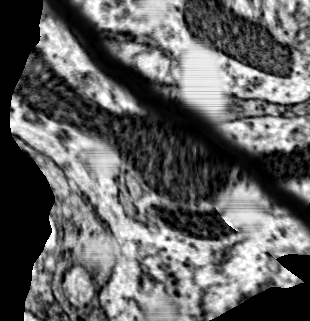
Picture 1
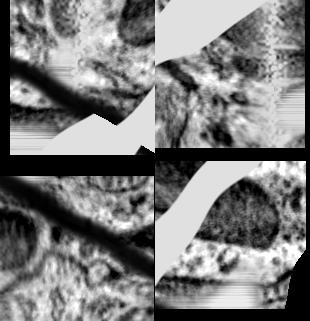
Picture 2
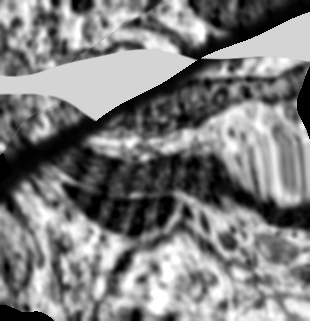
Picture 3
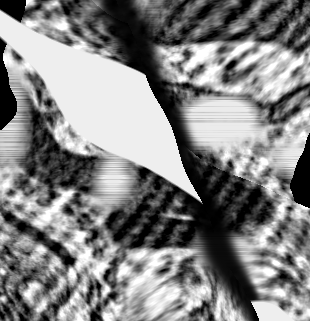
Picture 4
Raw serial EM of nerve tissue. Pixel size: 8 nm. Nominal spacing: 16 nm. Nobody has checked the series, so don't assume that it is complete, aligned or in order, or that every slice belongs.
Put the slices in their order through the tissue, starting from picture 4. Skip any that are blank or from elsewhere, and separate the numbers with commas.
4, 2, 3, 1

